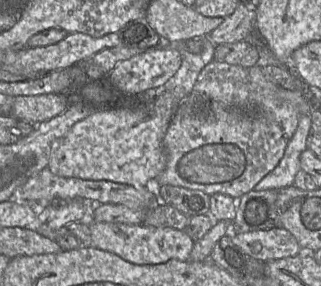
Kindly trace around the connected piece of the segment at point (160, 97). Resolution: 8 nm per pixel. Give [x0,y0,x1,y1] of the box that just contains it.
[48,64,198,188]

